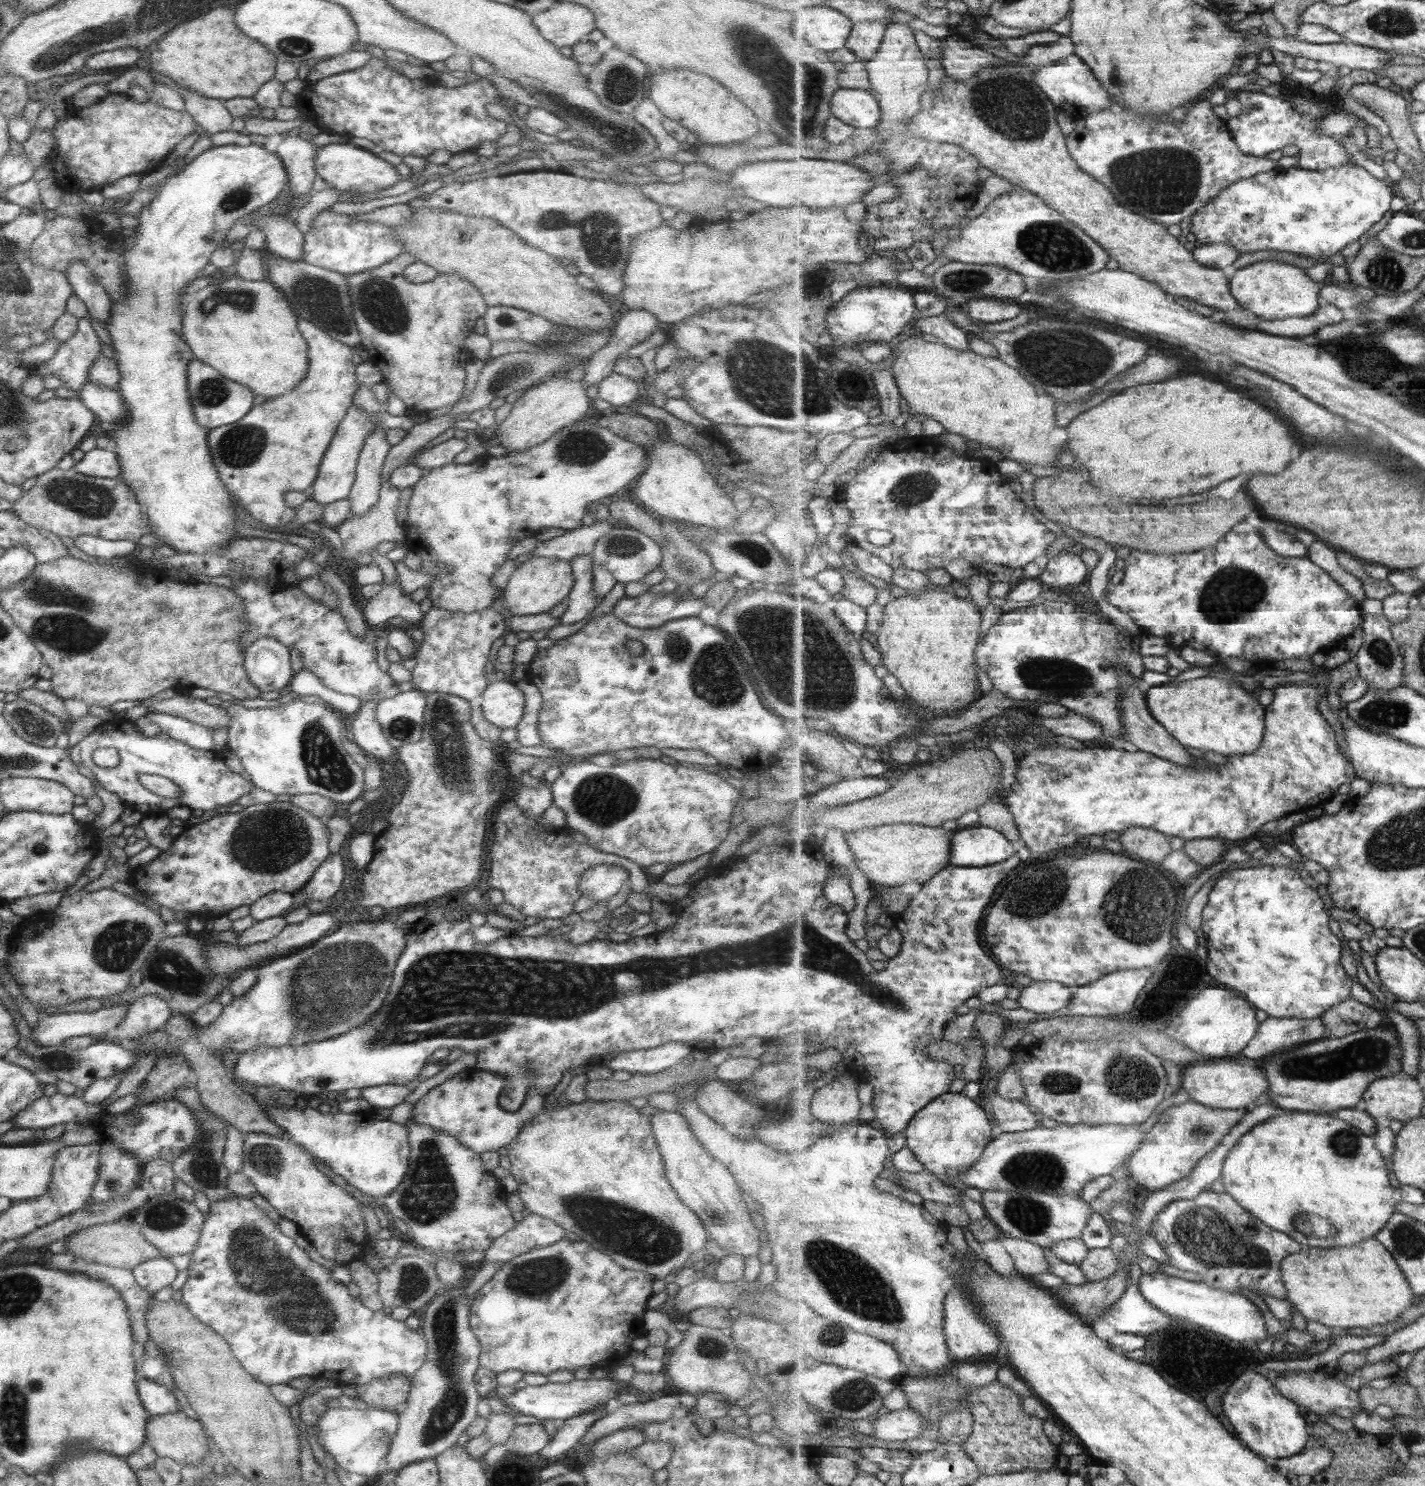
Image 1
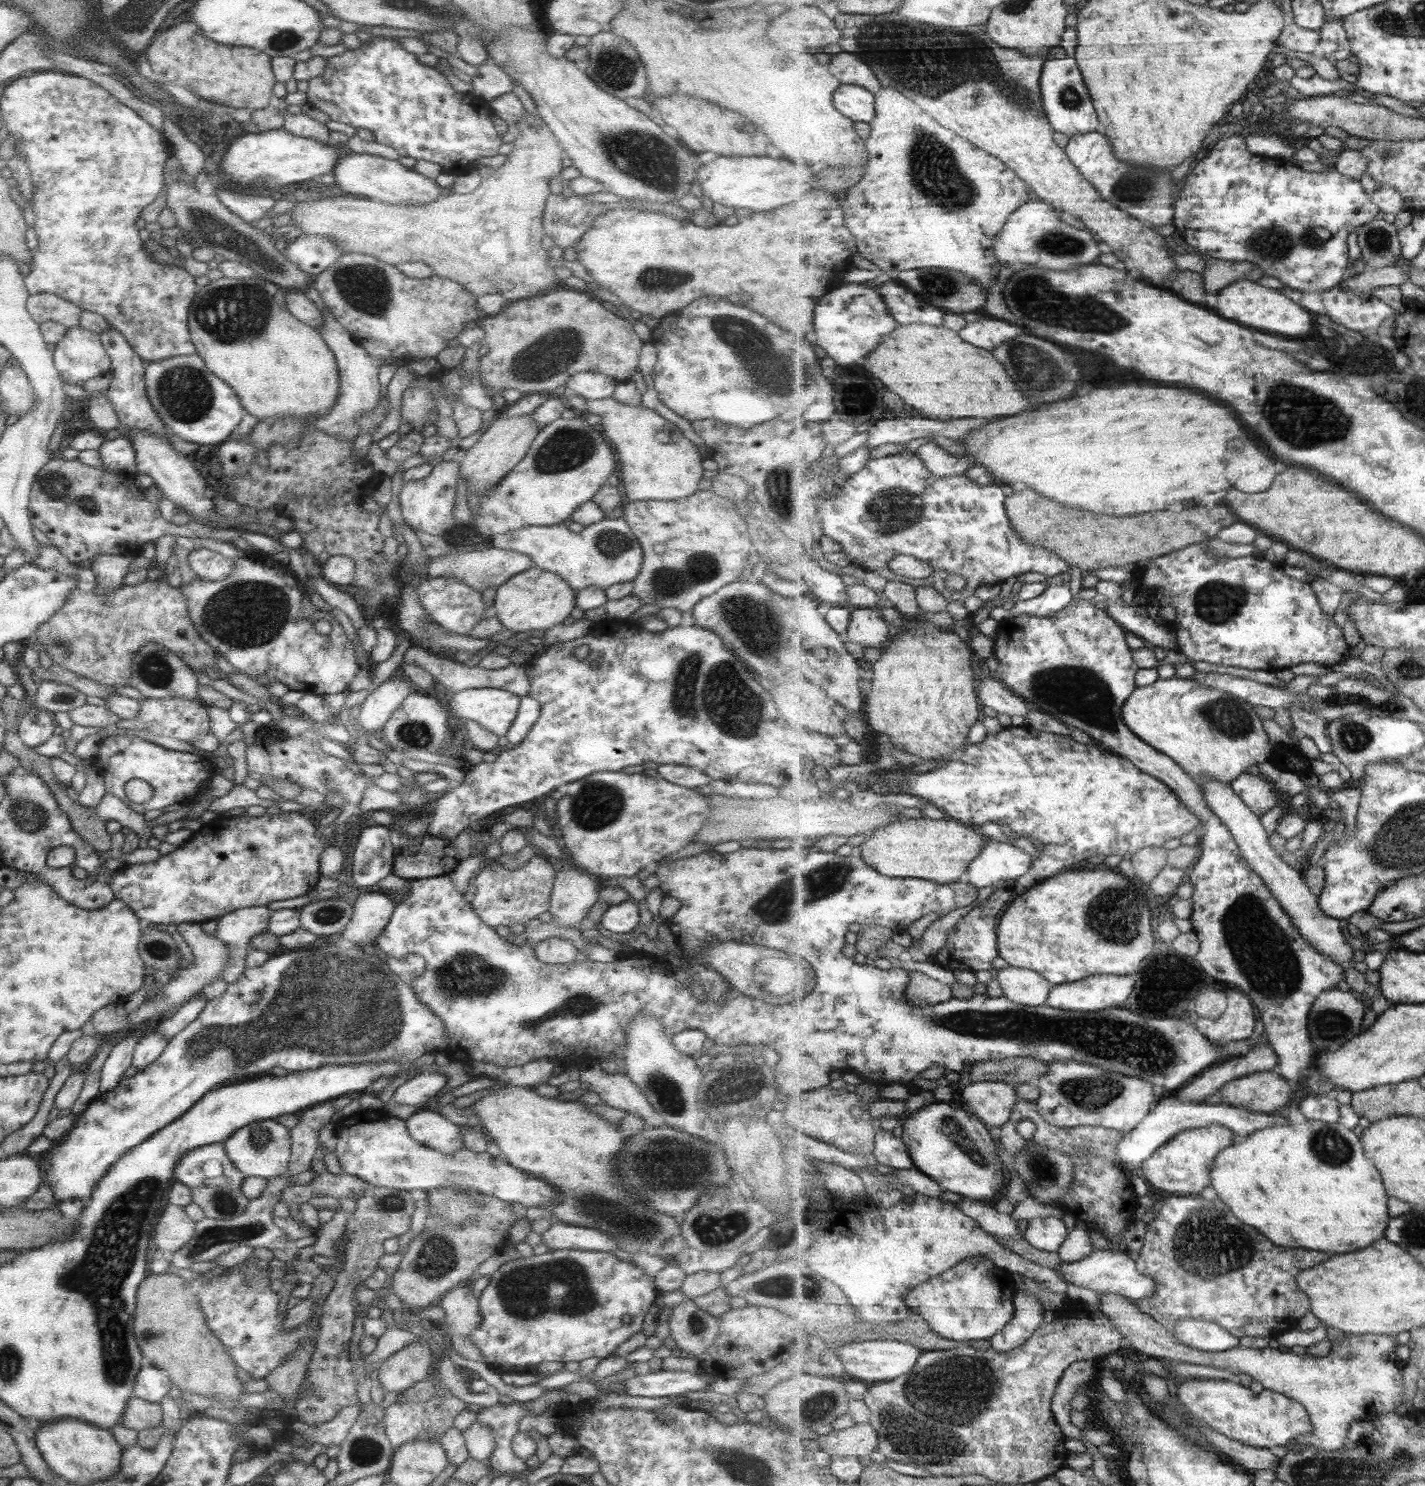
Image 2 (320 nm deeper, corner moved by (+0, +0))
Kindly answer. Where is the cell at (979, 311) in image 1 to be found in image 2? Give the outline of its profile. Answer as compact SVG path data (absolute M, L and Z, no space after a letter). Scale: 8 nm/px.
M989 316L967 324L958 333L968 344L987 351L995 351L1024 332L1023 327Z

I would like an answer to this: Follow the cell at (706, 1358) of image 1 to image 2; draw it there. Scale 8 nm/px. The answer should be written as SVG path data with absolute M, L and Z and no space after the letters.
M692 1299L679 1302L671 1310L668 1324L676 1349L691 1358L705 1352L719 1332L716 1318L698 1310Z

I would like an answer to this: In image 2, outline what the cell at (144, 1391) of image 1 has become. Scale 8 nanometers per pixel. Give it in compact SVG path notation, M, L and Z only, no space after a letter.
M144 1363L140 1372L135 1376L132 1395L144 1401L157 1403L168 1394L171 1386L163 1371Z

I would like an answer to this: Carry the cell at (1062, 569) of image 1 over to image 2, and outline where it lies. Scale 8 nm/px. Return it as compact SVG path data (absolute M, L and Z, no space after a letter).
M1048 585L1047 590L1036 599L1018 600L1015 598L1014 606L1010 609L1003 609L1000 604L997 604L988 615L999 622L1026 612L1032 613L1033 616L1053 616L1056 612L1067 608L1073 600L1069 585Z

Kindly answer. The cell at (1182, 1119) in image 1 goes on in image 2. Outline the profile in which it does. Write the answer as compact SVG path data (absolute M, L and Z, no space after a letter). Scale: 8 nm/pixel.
M1222 1124L1180 1132L1142 1164L1144 1180L1147 1184L1174 1195L1199 1194L1211 1184L1210 1172L1215 1159L1223 1149L1233 1144L1233 1138L1233 1131Z

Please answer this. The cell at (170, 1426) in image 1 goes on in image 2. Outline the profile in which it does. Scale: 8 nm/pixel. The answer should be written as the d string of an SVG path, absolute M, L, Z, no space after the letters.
M131 1395L123 1410L118 1423L135 1432L161 1425L161 1409L158 1403L144 1401Z

